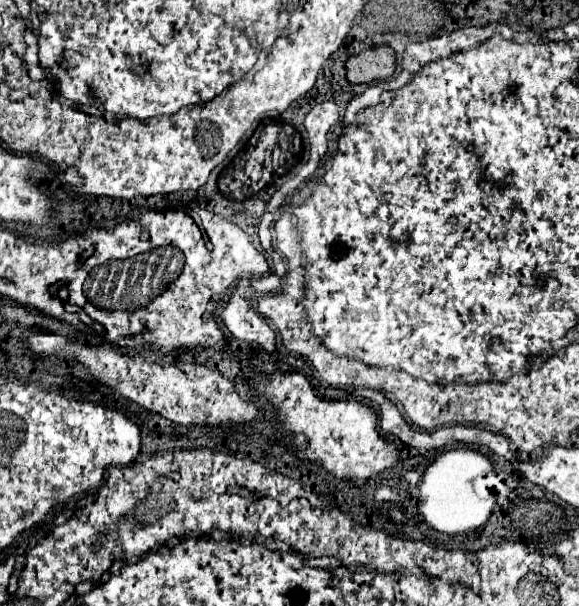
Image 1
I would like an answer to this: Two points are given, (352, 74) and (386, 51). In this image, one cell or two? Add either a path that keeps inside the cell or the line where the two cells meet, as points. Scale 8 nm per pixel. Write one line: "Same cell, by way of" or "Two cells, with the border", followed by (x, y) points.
Same cell, by way of (356, 68)

